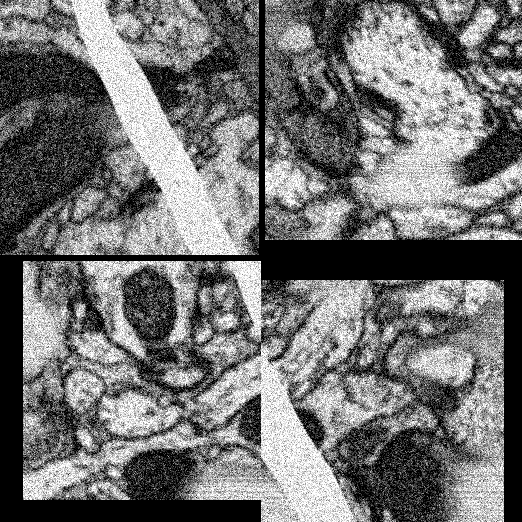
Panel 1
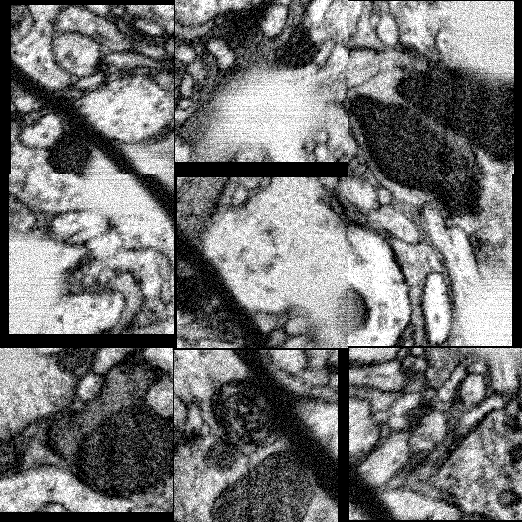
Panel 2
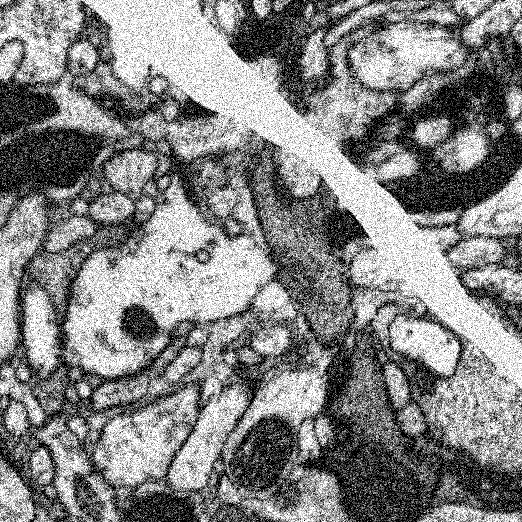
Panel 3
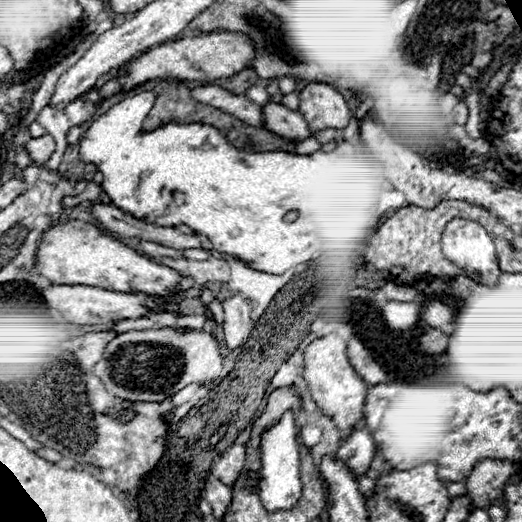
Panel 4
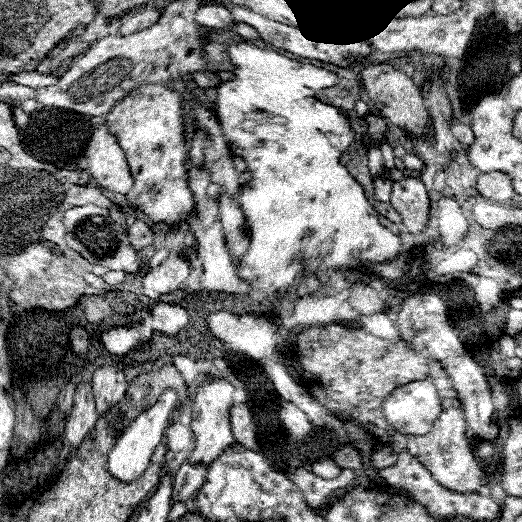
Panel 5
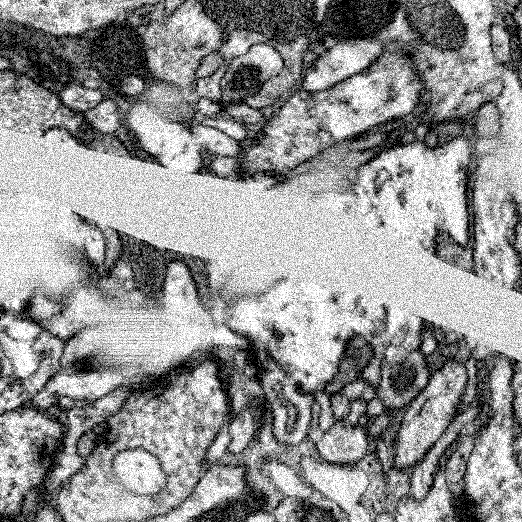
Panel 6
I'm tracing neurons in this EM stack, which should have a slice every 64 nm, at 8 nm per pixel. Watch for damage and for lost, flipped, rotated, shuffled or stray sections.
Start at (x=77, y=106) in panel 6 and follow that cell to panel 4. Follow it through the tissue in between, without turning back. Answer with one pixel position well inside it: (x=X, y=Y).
(x=217, y=496)

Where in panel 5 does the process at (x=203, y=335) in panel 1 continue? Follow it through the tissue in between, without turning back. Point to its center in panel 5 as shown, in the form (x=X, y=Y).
(x=196, y=152)

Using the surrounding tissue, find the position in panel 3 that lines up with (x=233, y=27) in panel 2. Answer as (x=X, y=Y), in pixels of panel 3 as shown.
(x=290, y=1)

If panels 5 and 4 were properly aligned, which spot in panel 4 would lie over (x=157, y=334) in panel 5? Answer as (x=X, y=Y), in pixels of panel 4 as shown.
(x=255, y=382)

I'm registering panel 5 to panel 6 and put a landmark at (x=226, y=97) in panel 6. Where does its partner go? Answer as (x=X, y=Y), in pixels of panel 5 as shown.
(x=114, y=257)

